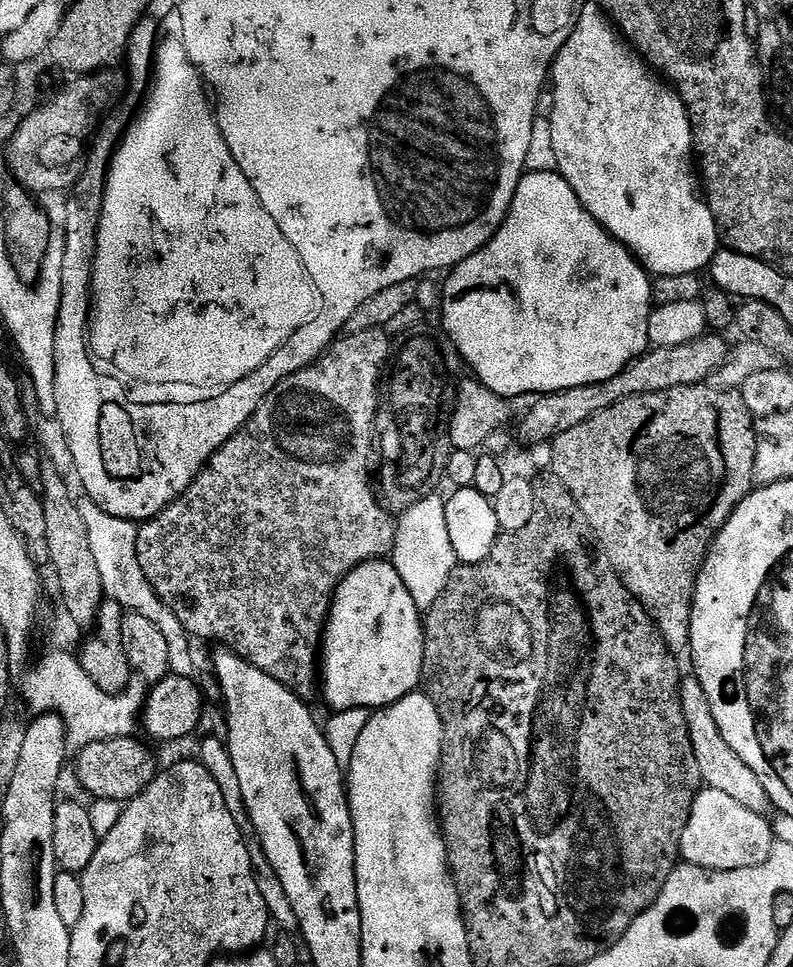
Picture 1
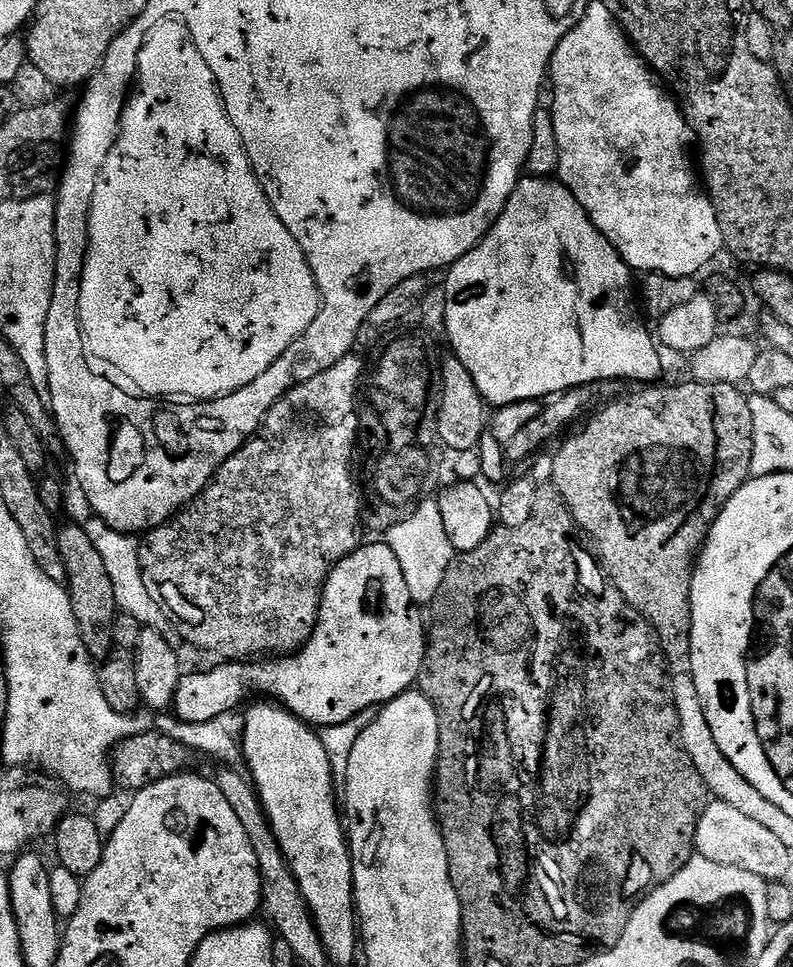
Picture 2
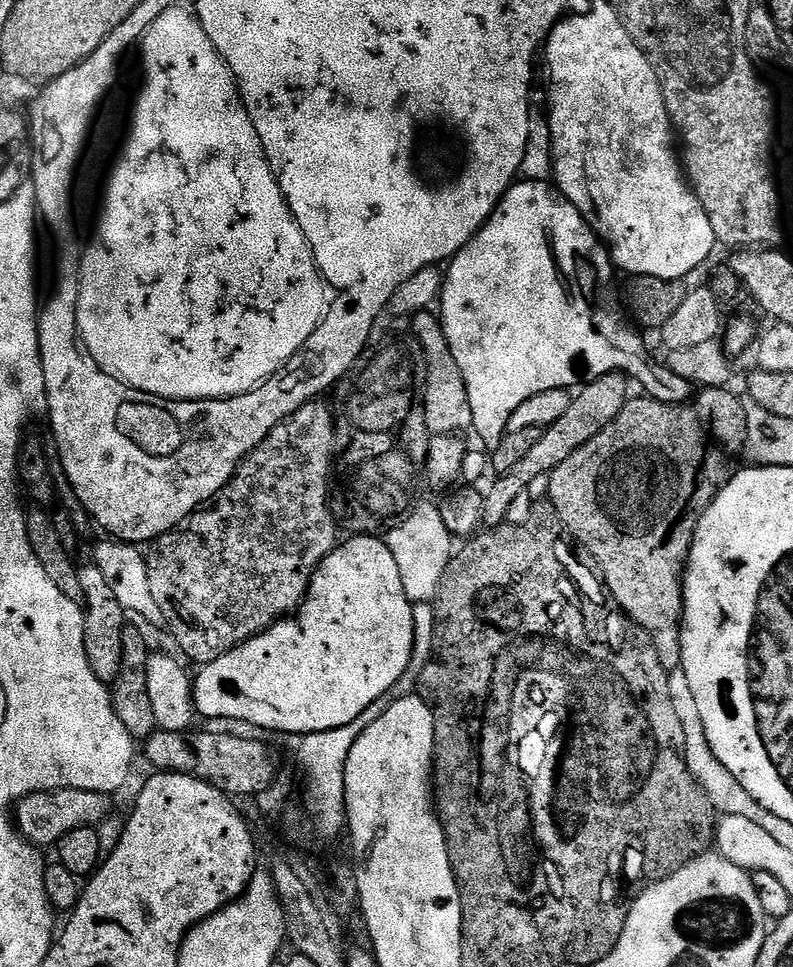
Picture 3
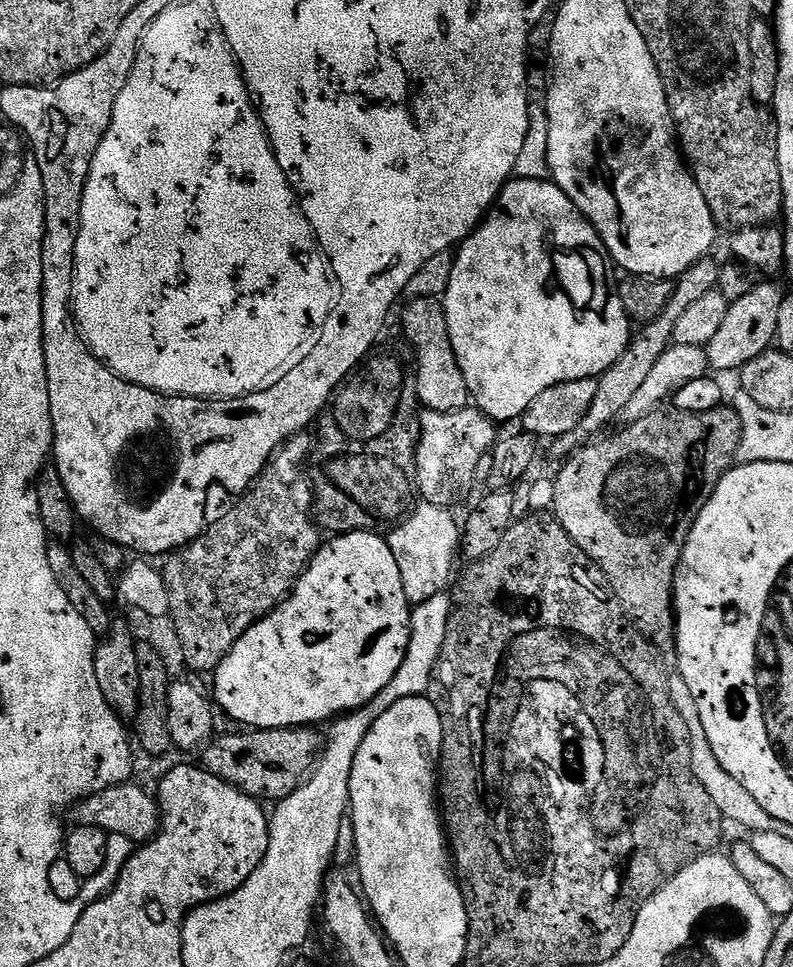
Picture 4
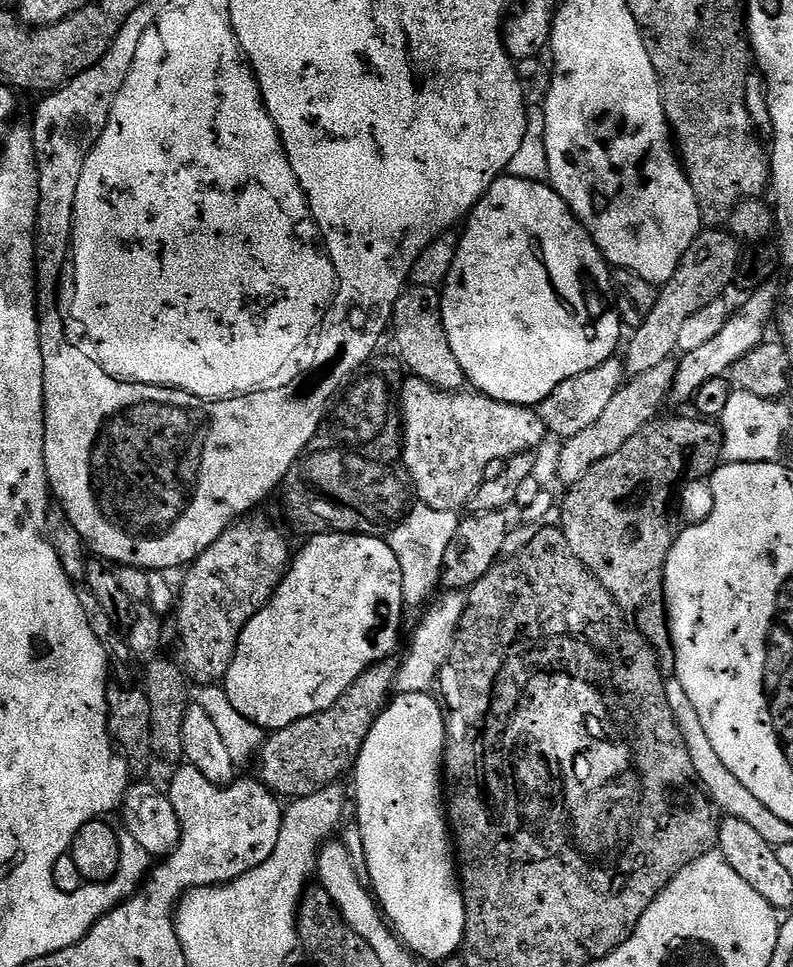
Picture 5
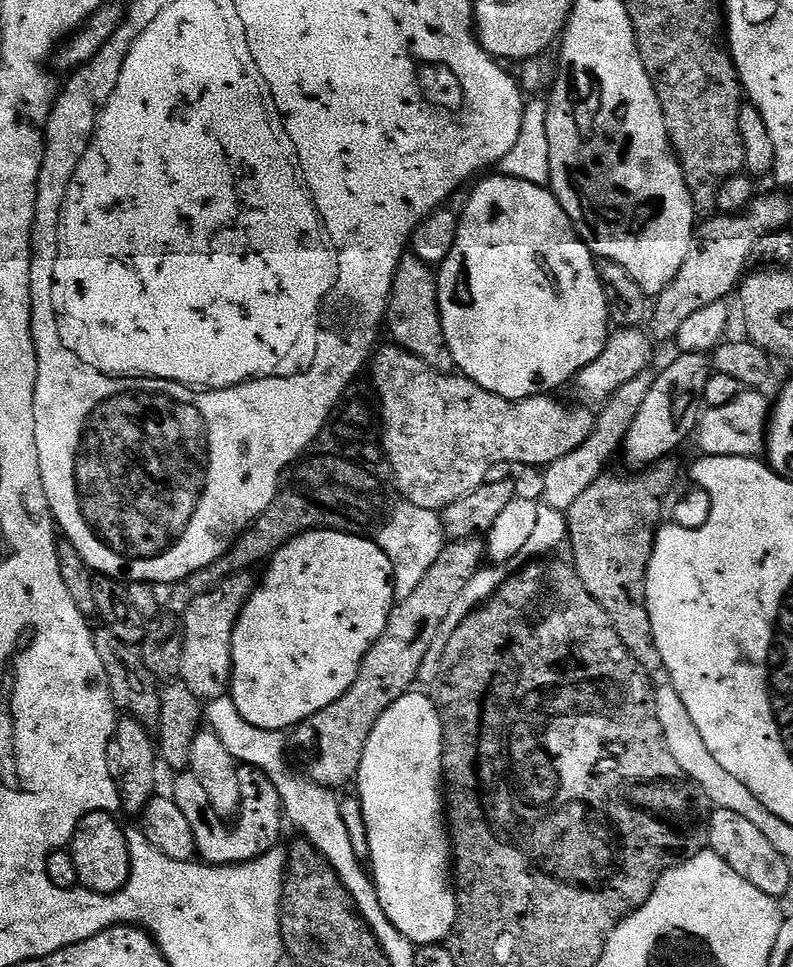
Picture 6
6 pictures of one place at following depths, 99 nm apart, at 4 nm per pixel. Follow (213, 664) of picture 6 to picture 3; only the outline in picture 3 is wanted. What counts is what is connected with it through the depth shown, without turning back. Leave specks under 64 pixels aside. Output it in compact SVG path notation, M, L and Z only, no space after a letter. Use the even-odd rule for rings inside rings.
M317 398L310 404L304 404L299 408L293 416L287 416L282 423L277 426L262 443L260 443L255 450L249 454L249 456L244 459L243 464L241 464L239 471L236 475L232 477L232 481L224 488L224 491L220 493L219 496L215 497L214 503L211 506L205 507L203 510L197 511L195 515L187 521L186 526L181 527L179 530L174 532L168 532L164 536L160 536L151 545L150 555L148 556L148 573L150 574L150 586L154 590L154 598L157 599L158 604L162 606L162 610L166 614L168 619L168 628L170 632L176 635L176 640L180 643L180 648L189 656L190 659L196 663L196 666L203 666L214 662L218 658L222 658L222 654L226 654L232 648L238 648L245 640L248 640L252 636L256 636L259 632L265 632L271 624L276 623L277 620L282 620L291 617L293 613L299 609L300 605L303 604L305 596L308 595L308 588L312 585L312 576L315 574L317 568L319 568L320 563L327 558L335 549L338 543L338 537L336 537L336 522L338 526L338 520L332 517L332 508L328 505L328 479L332 476L332 468L334 472L334 457L338 452L338 428L334 423L334 412L331 407L328 408L324 405L325 401L323 399Z

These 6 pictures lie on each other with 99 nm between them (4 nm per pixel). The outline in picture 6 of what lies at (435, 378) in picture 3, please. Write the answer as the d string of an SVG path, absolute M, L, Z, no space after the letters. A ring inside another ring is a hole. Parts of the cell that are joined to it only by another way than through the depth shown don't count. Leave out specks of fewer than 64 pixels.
M405 254L400 259L400 265L394 274L392 293L388 299L386 328L387 331L392 331L392 336L396 339L393 341L399 347L405 348L407 352L413 352L436 371L446 373L453 371L450 346L446 342L446 334L440 321L440 303L433 265L422 262L411 254Z

